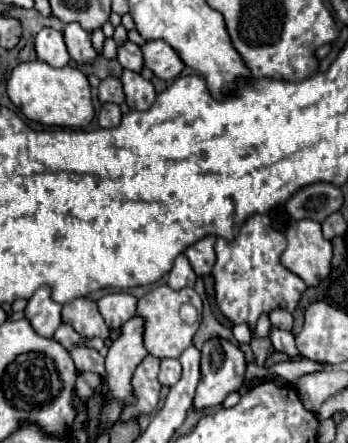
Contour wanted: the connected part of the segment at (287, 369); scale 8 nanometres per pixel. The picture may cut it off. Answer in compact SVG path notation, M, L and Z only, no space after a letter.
M303 358L301 362L279 362L279 364L275 364L275 366L269 368L269 372L273 376L281 376L287 382L293 382L299 376L309 374L309 372L317 372L317 370L323 370L323 366L317 364L317 362L313 362L313 360L307 360L307 358Z

